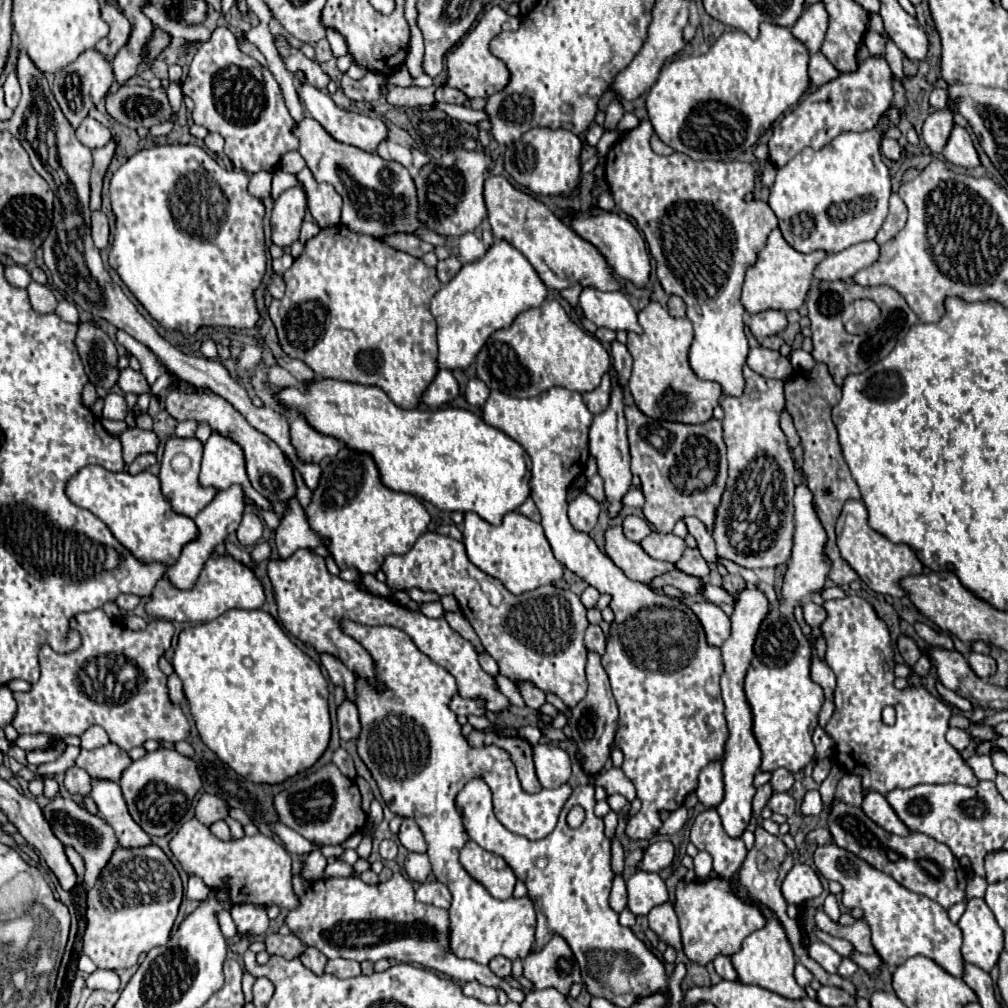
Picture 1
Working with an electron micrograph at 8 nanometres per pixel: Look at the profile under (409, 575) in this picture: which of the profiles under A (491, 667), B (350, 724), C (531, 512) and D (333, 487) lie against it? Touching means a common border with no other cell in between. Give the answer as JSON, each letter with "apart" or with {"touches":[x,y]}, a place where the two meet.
{"A":{"touches":[493,659]},"B":"apart","C":"apart","D":{"touches":[402,553]}}

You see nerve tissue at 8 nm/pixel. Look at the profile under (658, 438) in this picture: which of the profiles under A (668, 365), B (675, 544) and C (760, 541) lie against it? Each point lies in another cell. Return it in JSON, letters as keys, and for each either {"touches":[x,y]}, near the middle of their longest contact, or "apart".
{"A":{"touches":[667,420]},"B":{"touches":[662,531]},"C":{"touches":[727,474]}}

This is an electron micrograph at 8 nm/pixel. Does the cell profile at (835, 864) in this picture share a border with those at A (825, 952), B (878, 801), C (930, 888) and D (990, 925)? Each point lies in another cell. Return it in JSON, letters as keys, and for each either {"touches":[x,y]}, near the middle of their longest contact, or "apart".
{"A":"apart","B":"apart","C":{"touches":[890,876]},"D":{"touches":[962,940]}}

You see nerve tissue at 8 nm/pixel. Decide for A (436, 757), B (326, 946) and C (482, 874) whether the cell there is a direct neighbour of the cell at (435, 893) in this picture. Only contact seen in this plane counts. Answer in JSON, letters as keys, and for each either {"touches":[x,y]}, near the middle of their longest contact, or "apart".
{"A":{"touches":[448,890]},"B":{"touches":[427,902]},"C":"apart"}

